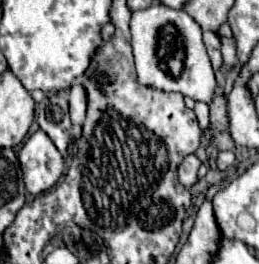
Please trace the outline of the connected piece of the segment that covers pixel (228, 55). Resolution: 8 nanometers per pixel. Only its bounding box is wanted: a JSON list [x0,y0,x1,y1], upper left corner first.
[220,35,236,65]

